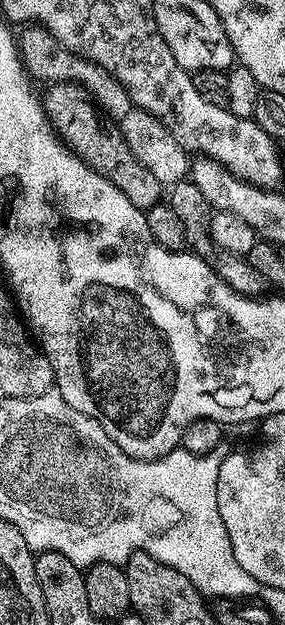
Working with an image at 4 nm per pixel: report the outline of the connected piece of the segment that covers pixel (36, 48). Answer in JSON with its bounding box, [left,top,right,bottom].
[16,22,132,122]

